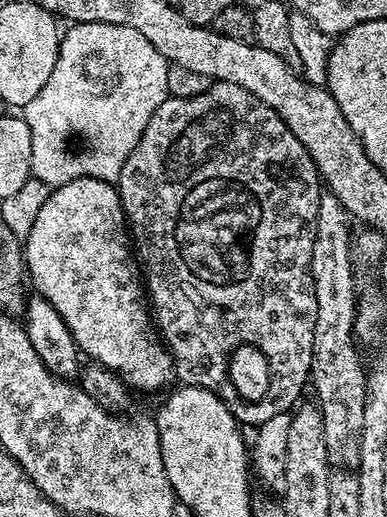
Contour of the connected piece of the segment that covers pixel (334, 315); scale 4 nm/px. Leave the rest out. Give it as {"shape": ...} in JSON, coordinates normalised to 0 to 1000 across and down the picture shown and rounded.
{"shape":[[[837,369],[822,393],[817,460],[806,487],[806,545],[822,578],[822,617],[811,617],[811,679],[801,752],[817,758],[814,774],[837,812],[837,847],[850,894],[868,899],[928,901],[930,836],[941,824],[941,781],[951,731],[943,708],[930,708],[930,677],[917,650],[920,584],[925,553],[910,530],[912,445],[899,445],[904,422],[873,393],[868,379]]]}

